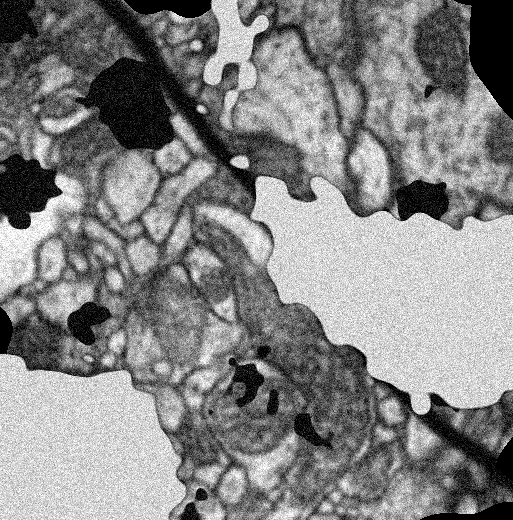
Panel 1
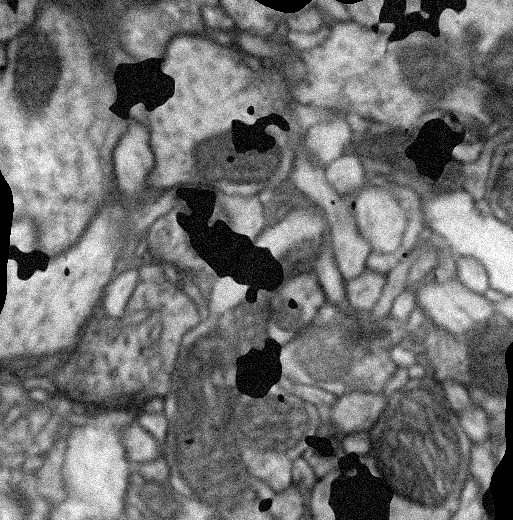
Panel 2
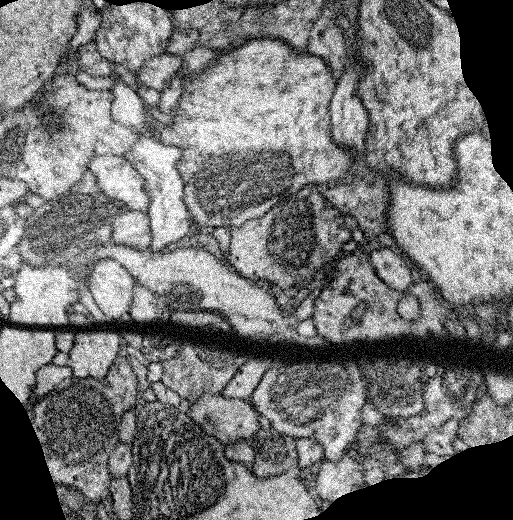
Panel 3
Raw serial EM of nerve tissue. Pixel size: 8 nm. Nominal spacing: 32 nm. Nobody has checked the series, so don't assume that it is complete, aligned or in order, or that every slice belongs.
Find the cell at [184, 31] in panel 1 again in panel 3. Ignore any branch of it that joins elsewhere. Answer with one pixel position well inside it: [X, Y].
[90, 60]

